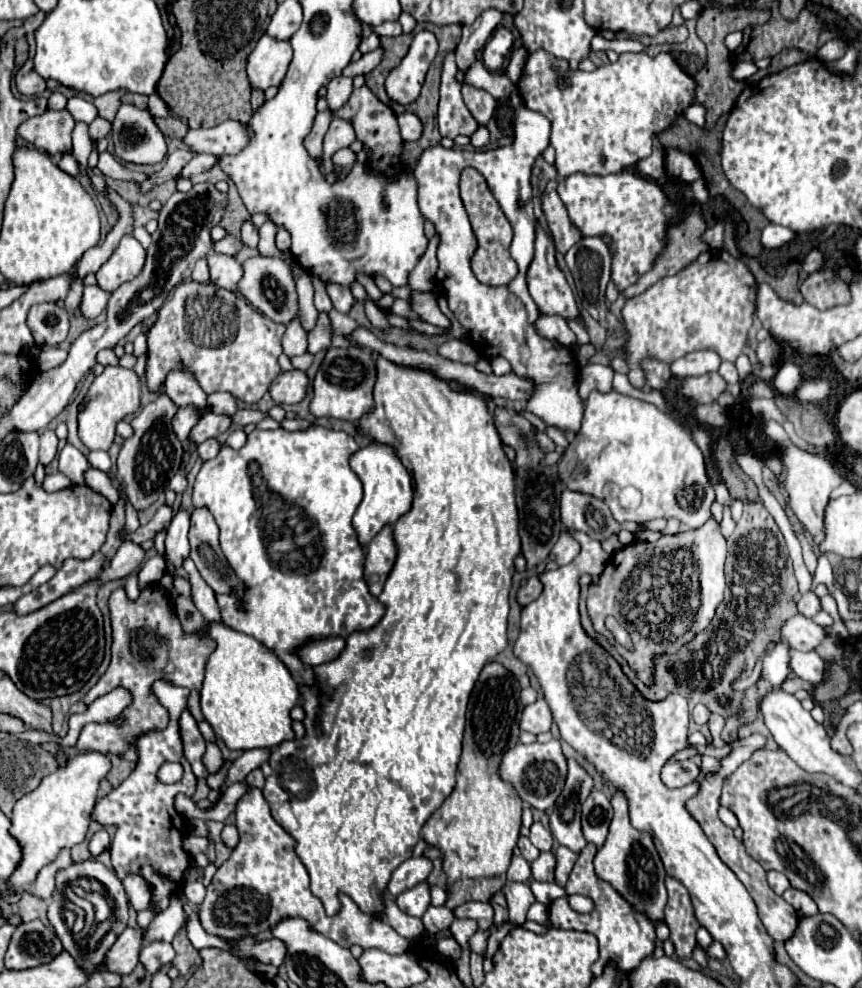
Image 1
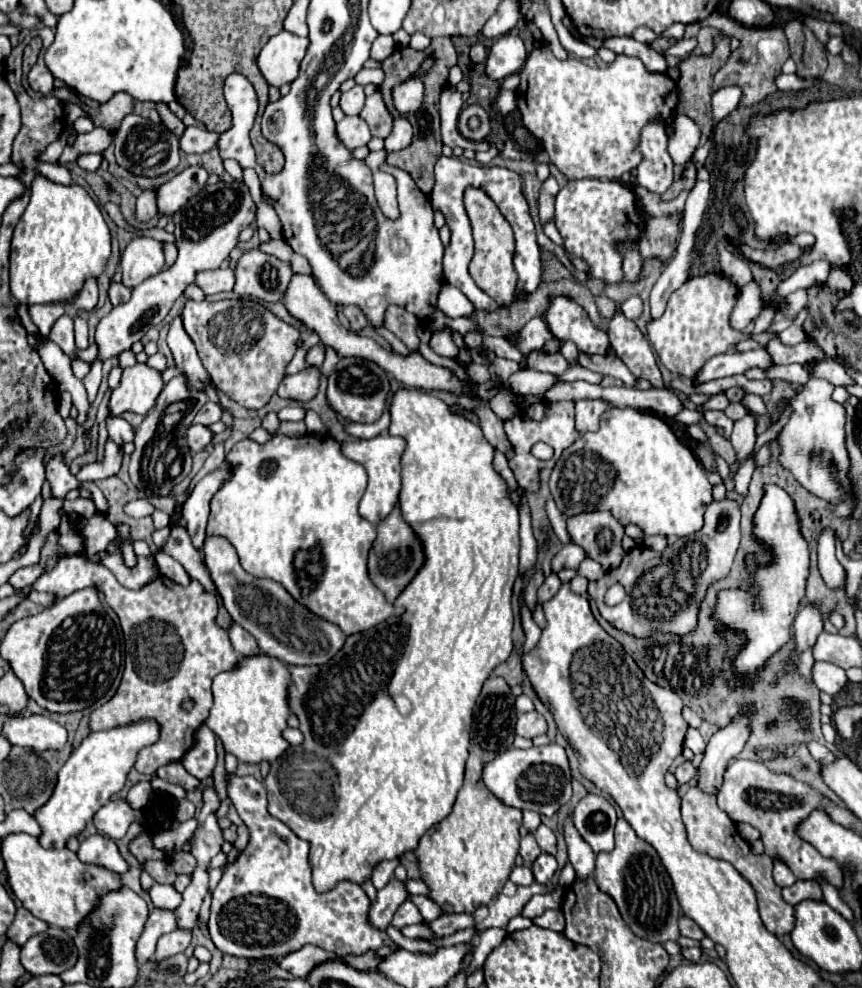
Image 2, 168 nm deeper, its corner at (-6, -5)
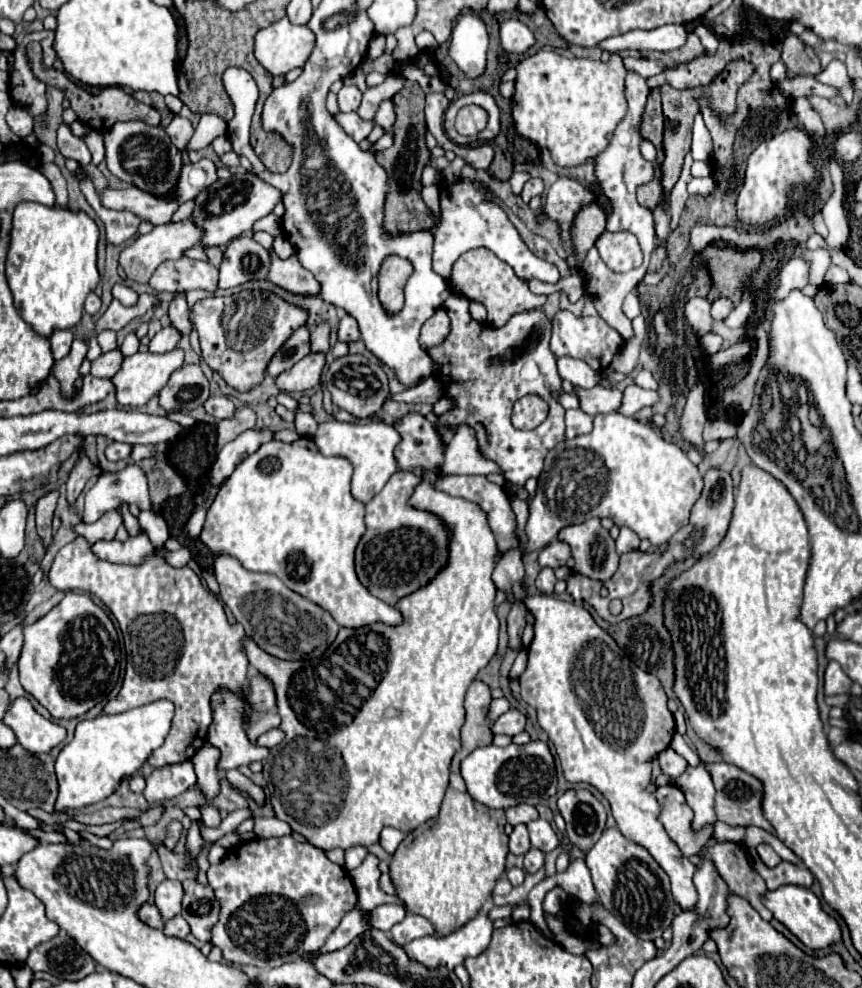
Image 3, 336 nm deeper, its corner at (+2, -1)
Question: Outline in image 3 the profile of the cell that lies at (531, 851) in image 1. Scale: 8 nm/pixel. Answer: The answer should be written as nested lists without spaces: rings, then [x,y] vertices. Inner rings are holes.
[[[516,825],[512,835],[510,835],[510,853],[524,855],[528,849],[530,849],[528,829],[526,829],[526,825]]]

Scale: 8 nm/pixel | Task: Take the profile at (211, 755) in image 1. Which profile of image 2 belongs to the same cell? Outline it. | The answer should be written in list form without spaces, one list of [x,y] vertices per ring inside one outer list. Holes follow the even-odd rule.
[[[228,777],[228,793],[230,801],[234,803],[238,815],[250,829],[250,841],[246,849],[238,855],[236,863],[228,865],[222,873],[220,883],[214,889],[212,897],[212,913],[208,919],[208,931],[216,945],[216,949],[224,955],[232,955],[238,959],[282,959],[288,953],[302,949],[304,945],[312,943],[336,955],[362,955],[368,949],[380,949],[384,945],[394,945],[384,931],[376,931],[368,923],[368,907],[370,899],[358,883],[340,881],[336,891],[318,893],[312,885],[312,867],[308,863],[308,841],[298,839],[290,827],[282,821],[274,819],[268,813],[266,789],[254,777]]]

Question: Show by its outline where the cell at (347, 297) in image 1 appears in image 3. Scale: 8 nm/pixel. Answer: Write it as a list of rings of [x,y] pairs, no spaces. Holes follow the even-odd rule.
[[[342,315],[340,319],[340,329],[338,329],[338,339],[340,341],[358,341],[360,339],[360,331],[358,331],[358,323],[352,315]]]

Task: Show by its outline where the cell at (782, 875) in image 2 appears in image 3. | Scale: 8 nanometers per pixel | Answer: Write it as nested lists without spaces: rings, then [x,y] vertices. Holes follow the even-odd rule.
[[[760,843],[756,849],[758,849],[758,855],[760,855],[760,859],[764,861],[764,865],[766,865],[766,867],[776,867],[776,863],[782,863],[780,855],[778,855],[770,845]]]

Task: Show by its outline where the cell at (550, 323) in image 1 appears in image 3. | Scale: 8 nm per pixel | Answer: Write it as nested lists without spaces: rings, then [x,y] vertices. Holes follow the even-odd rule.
[[[570,355],[558,359],[558,373],[562,379],[568,379],[572,385],[584,387],[584,389],[590,389],[600,383],[600,375],[596,371],[592,371],[592,367],[588,367],[588,363],[584,363],[580,359],[572,359]]]

